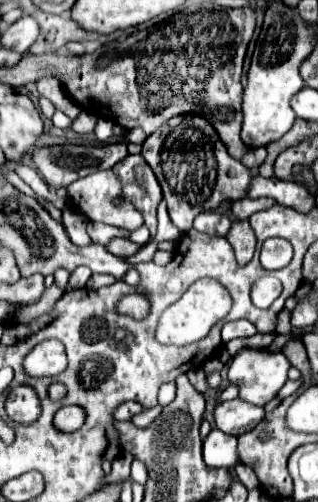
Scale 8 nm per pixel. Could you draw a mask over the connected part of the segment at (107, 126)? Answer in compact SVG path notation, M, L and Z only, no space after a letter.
M100 119L100 121L96 123L96 129L94 129L94 133L96 133L98 141L102 141L102 143L104 143L108 137L112 137L112 127L114 127L114 123L112 123L112 121Z

